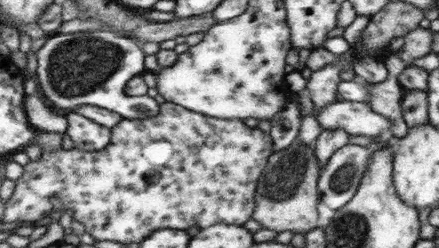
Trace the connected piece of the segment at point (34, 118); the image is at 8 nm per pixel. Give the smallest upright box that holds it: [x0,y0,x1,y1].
[26,92,67,134]

